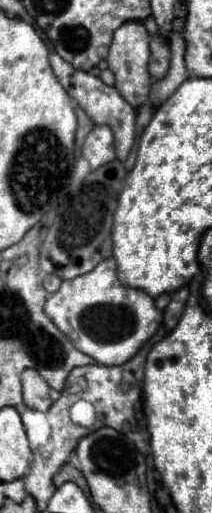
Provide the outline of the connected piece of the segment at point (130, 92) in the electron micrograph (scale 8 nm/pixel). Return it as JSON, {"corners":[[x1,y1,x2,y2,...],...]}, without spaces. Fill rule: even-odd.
{"corners":[[127,20,123,22,115,34,113,42,107,54,107,64,115,74,115,88,123,98,133,104,133,108,141,108,149,100,151,92,151,78,147,78,147,58,149,58,149,34,145,30,145,24,141,20]]}

